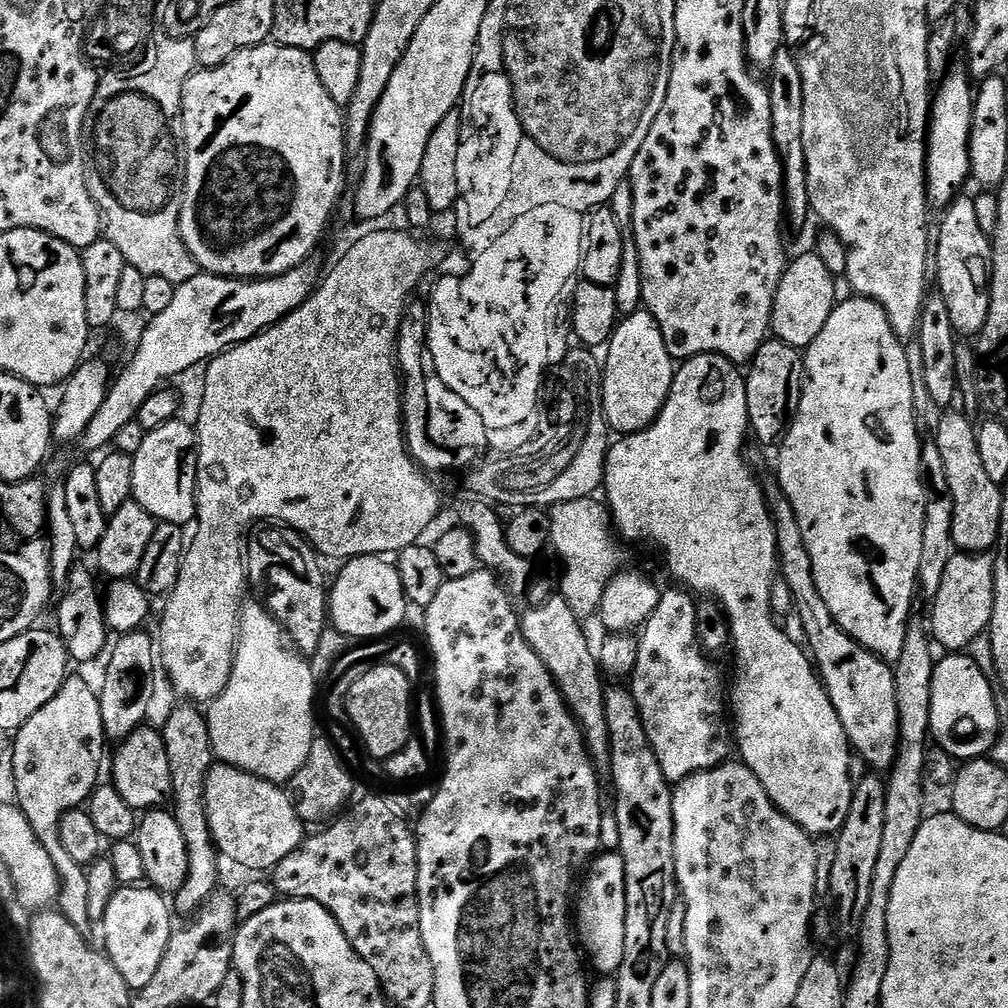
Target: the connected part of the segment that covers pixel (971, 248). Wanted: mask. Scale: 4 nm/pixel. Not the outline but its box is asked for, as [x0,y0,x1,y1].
[934,194,992,337]

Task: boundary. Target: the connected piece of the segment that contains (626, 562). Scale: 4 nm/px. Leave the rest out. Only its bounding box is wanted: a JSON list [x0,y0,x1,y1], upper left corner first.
[549,497,633,620]

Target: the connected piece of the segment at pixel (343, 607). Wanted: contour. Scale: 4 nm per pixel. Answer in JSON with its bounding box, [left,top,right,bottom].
[326,556,410,642]

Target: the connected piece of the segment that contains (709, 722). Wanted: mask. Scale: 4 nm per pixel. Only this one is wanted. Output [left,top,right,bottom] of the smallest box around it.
[630,586,734,782]

